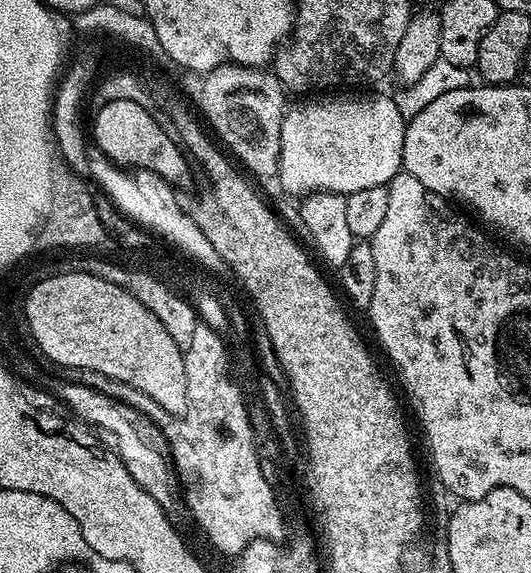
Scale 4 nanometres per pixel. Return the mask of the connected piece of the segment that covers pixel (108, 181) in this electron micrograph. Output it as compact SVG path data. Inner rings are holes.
M90 146L87 150L87 160L90 163L89 175L94 175L93 183L109 196L115 207L119 209L134 224L149 230L155 237L163 241L171 240L178 248L183 248L194 260L203 264L205 271L210 274L222 274L227 271L226 263L216 246L211 242L206 231L202 229L201 223L193 220L184 209L178 205L174 197L175 189L163 178L152 174L143 168L127 170L114 161L108 159L105 154L97 148ZM163 236L163 238L162 238ZM166 239L166 240L165 240Z

